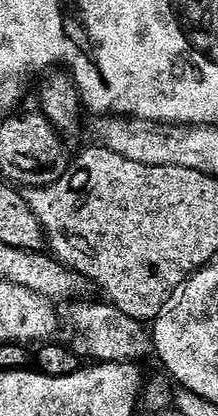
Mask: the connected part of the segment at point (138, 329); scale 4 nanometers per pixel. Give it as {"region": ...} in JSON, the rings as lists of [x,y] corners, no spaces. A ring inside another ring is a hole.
{"region":[[[70,302],[61,309],[60,320],[63,325],[70,327],[74,335],[72,347],[79,357],[91,356],[91,361],[103,364],[128,364],[141,361],[141,356],[148,352],[148,332],[144,329],[143,321],[128,318],[109,302],[102,304],[82,304],[86,302]]]}

